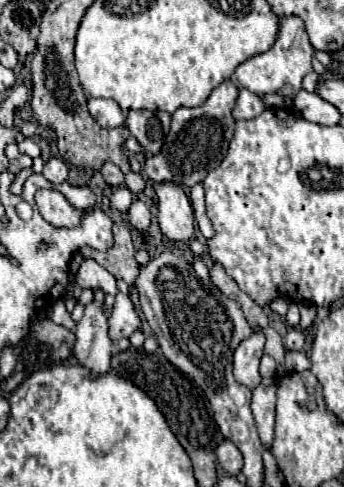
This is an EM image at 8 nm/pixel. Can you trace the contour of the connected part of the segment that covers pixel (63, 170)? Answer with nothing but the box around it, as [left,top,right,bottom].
[43,157,67,185]

